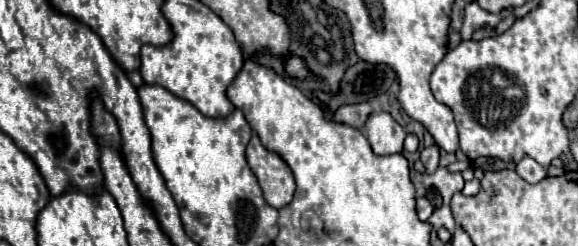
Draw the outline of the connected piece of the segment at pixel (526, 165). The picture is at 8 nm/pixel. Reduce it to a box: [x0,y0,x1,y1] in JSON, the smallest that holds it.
[516,157,546,183]

